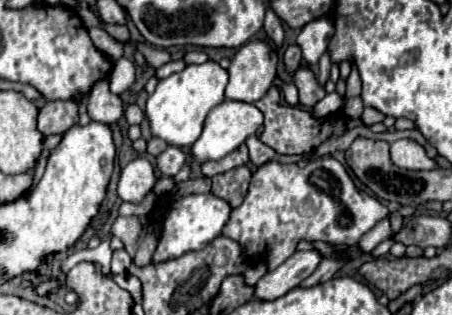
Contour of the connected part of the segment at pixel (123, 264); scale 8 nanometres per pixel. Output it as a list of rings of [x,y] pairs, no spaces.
[[[125,250],[114,251],[111,261],[111,270],[114,274],[125,273],[131,265],[131,257]]]

